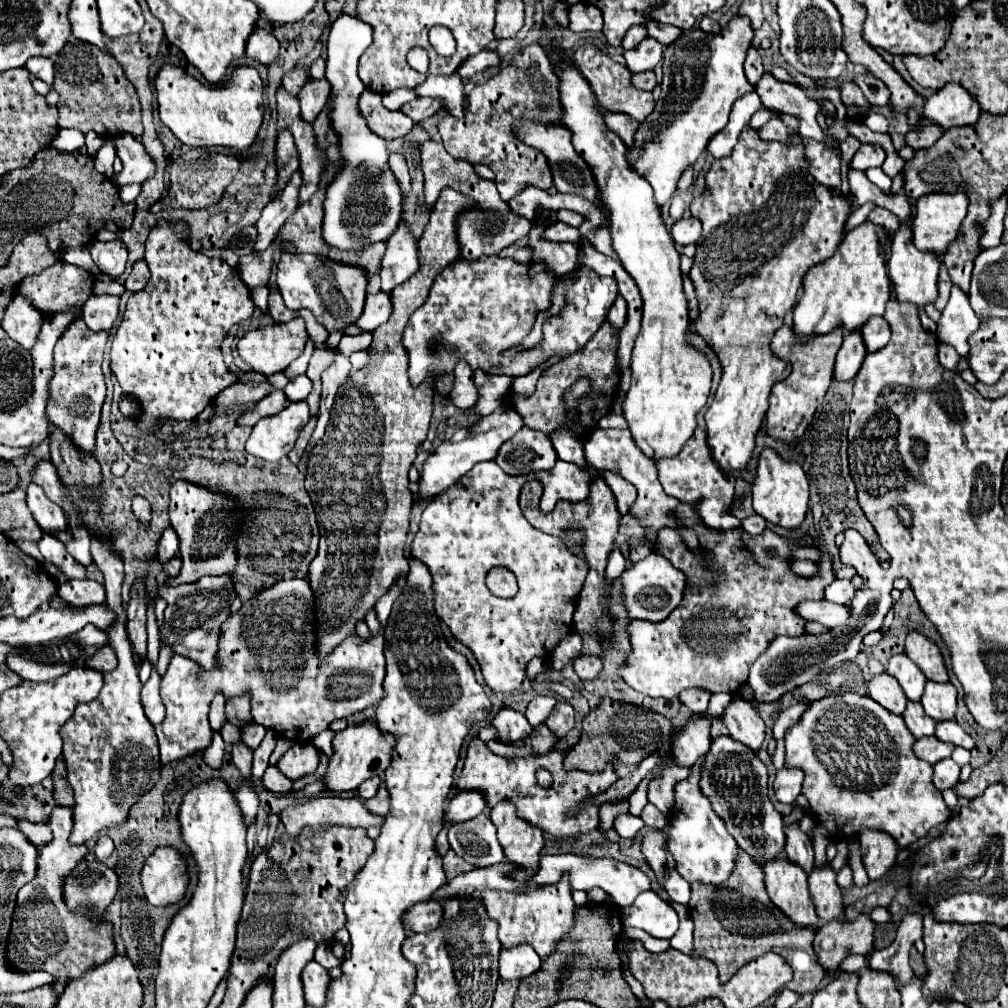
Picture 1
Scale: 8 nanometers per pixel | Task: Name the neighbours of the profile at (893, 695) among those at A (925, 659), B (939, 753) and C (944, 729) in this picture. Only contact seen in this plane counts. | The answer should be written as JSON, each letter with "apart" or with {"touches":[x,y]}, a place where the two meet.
{"A":"apart","B":"apart","C":"apart"}

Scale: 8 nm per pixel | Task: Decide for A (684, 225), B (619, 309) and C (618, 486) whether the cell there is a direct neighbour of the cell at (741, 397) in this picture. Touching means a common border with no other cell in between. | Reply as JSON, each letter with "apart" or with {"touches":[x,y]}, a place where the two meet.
{"A":{"touches":[701,226]},"B":"apart","C":"apart"}

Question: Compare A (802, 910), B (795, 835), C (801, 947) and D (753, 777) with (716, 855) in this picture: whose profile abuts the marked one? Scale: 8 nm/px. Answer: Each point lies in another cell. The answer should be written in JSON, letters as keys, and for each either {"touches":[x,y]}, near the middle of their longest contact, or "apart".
{"A":"apart","B":"apart","C":{"touches":[711,884]},"D":{"touches":[712,804]}}

